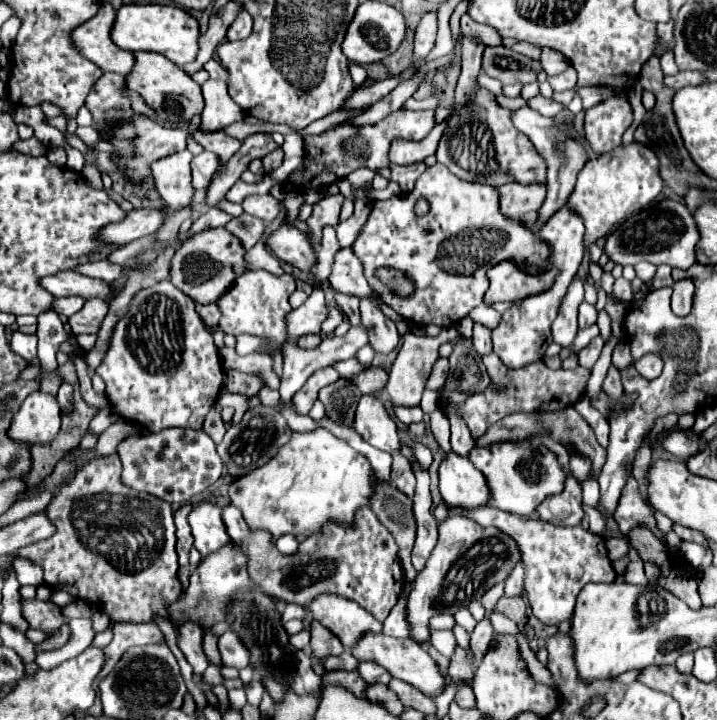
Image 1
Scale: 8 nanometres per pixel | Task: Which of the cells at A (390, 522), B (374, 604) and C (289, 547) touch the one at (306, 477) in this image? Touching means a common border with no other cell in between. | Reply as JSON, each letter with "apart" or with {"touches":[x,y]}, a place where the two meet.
{"A":{"touches":[373,493]},"B":{"touches":[248,524]},"C":{"touches":[288,533]}}

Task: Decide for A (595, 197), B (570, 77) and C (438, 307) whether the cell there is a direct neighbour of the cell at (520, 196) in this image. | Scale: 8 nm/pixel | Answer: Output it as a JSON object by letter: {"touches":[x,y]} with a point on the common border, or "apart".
{"A":"apart","B":"apart","C":{"touches":[500,210]}}

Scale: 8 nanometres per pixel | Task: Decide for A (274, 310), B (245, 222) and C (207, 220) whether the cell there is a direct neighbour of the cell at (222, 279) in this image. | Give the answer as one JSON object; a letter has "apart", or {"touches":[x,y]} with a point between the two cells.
{"A":{"touches":[230,286]},"B":{"touches":[236,237]},"C":{"touches":[199,233]}}

